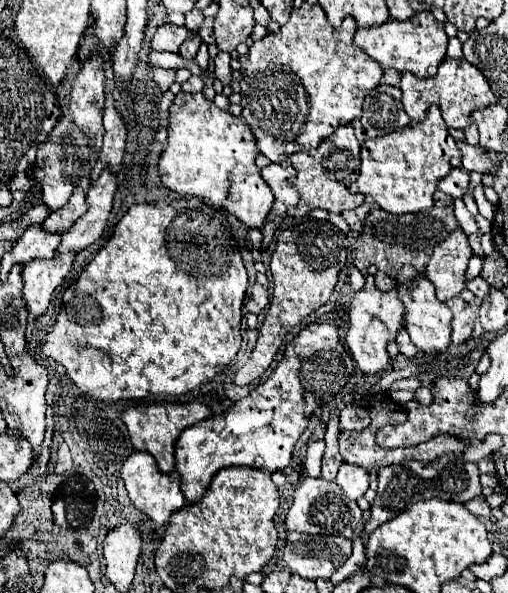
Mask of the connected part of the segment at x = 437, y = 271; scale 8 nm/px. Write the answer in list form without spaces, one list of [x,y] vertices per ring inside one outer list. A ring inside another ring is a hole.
[[[460,227],[434,249],[424,273],[434,283],[440,301],[456,297],[466,287],[466,267],[470,257],[472,249],[468,235]]]

